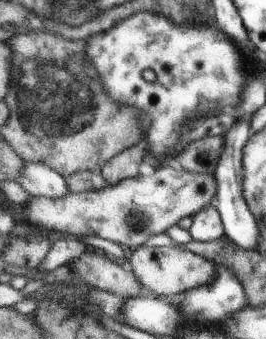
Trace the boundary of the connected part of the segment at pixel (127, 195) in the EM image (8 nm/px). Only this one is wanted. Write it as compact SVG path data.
M159 166L151 175L125 179L99 191L71 192L61 199L31 196L22 206L26 222L46 233L59 231L77 237L99 237L133 251L144 246L151 235L163 234L181 217L190 217L210 206L217 194L213 177L198 176L187 170Z

